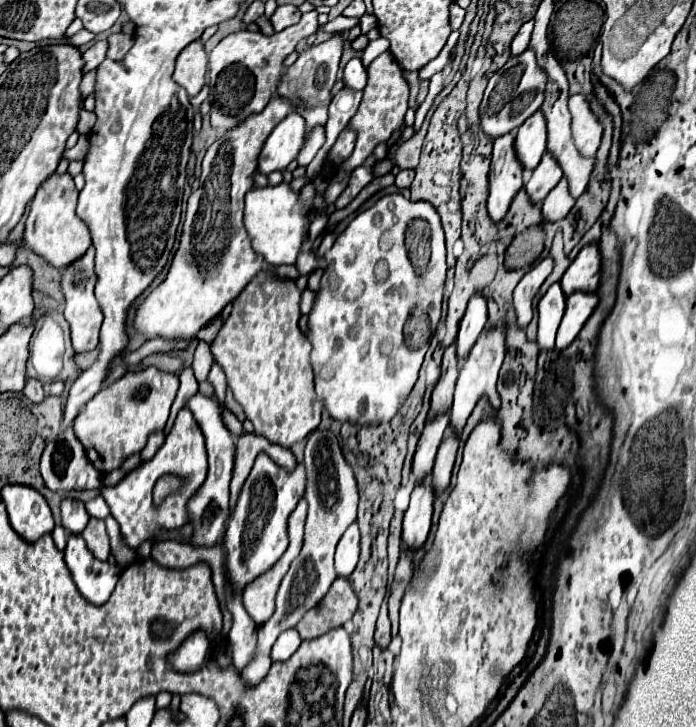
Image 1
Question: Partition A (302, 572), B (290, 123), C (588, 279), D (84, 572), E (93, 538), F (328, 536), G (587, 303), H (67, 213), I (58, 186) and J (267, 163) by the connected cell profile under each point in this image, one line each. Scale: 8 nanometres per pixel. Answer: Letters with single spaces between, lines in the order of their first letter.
A F
B J
C
D
E
G
H I

